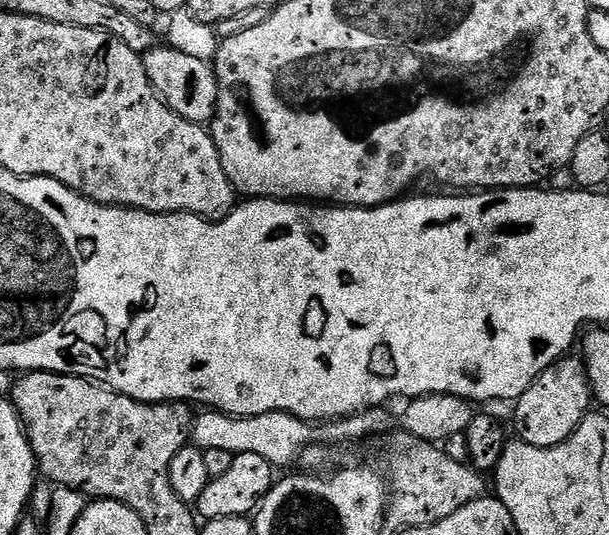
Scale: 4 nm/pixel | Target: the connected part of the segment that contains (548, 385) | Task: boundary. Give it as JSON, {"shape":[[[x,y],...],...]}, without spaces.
{"shape":[[[567,355],[553,361],[531,383],[528,391],[518,397],[513,409],[517,440],[532,447],[556,447],[564,443],[574,434],[576,427],[580,427],[580,423],[592,409],[592,394],[585,360],[578,355]]]}

